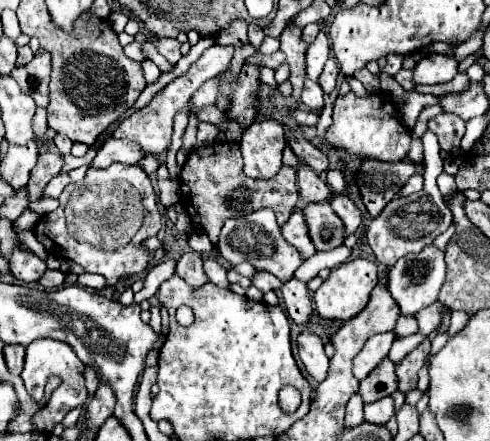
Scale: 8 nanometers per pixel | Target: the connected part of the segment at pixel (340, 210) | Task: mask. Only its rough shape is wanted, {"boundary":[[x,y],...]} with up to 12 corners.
{"boundary":[[345,195],[333,197],[333,211],[345,227],[345,237],[361,225],[361,211]]}

